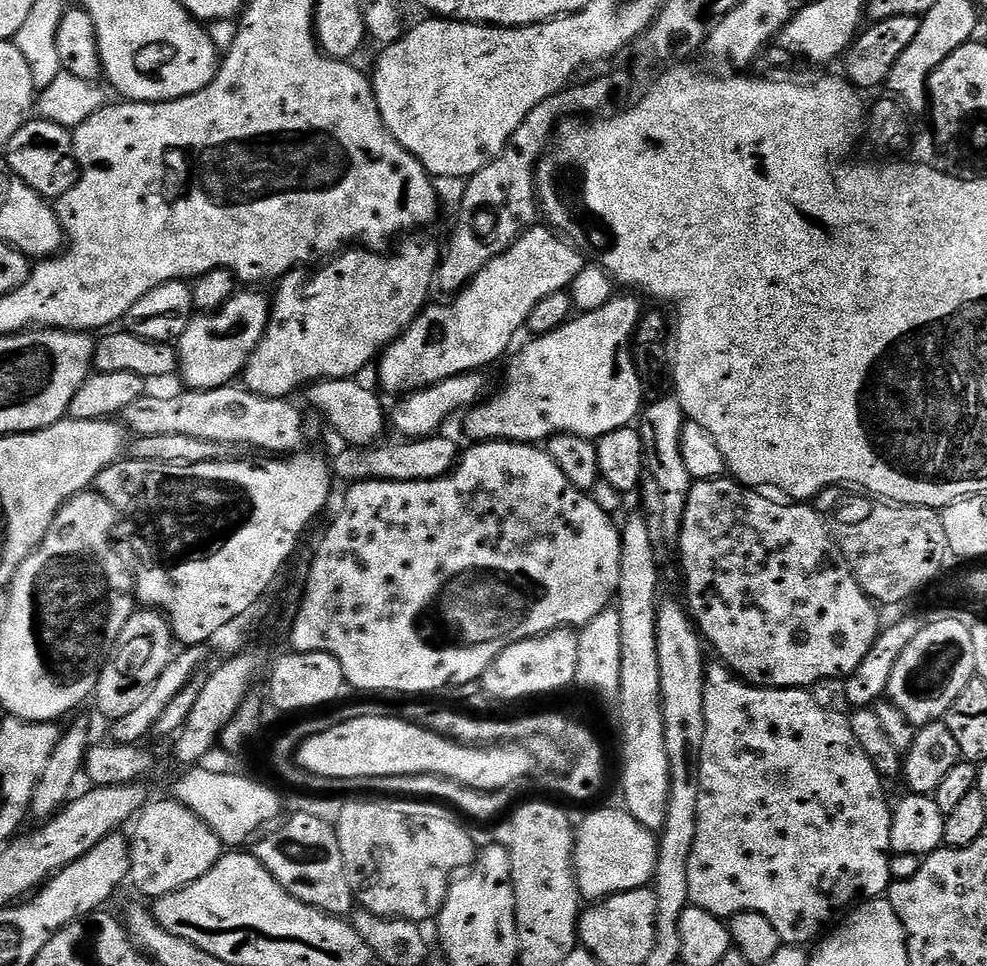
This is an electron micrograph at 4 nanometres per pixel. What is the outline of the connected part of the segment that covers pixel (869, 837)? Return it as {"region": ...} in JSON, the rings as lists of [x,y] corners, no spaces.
{"region":[[[747,682],[737,685],[737,688],[708,686],[704,690],[706,734],[700,755],[698,834],[694,834],[694,850],[690,850],[688,867],[689,901],[691,907],[701,908],[721,918],[731,918],[739,912],[757,912],[772,923],[774,930],[778,930],[781,945],[808,946],[808,943],[811,945],[841,913],[851,909],[857,901],[874,900],[887,893],[888,885],[893,881],[890,874],[890,830],[894,808],[891,803],[888,805],[888,796],[884,793],[885,781],[878,770],[874,770],[874,762],[866,758],[862,746],[858,746],[858,738],[854,738],[854,730],[850,730],[850,722],[845,713],[823,708],[814,697],[808,696],[812,694],[802,688],[757,688]]]}

